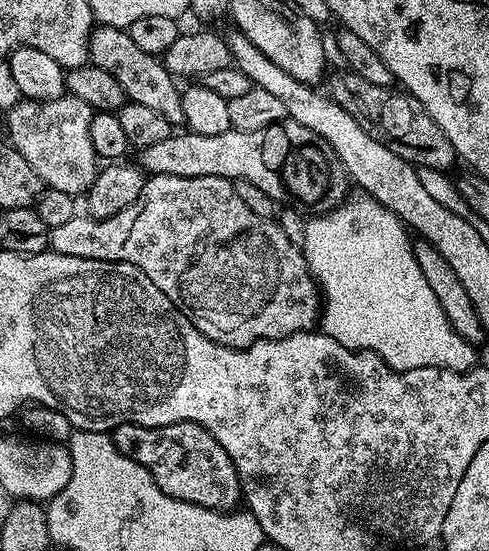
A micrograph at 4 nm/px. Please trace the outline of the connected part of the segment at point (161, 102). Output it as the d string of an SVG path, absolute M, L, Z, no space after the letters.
M98 24L90 34L89 63L97 68L108 70L116 82L124 90L129 102L140 102L140 106L148 106L157 110L161 116L168 118L171 126L184 125L184 110L182 109L182 94L175 77L166 69L165 63L152 54L144 54L136 42L132 42L129 31L124 28L113 28L107 24Z

